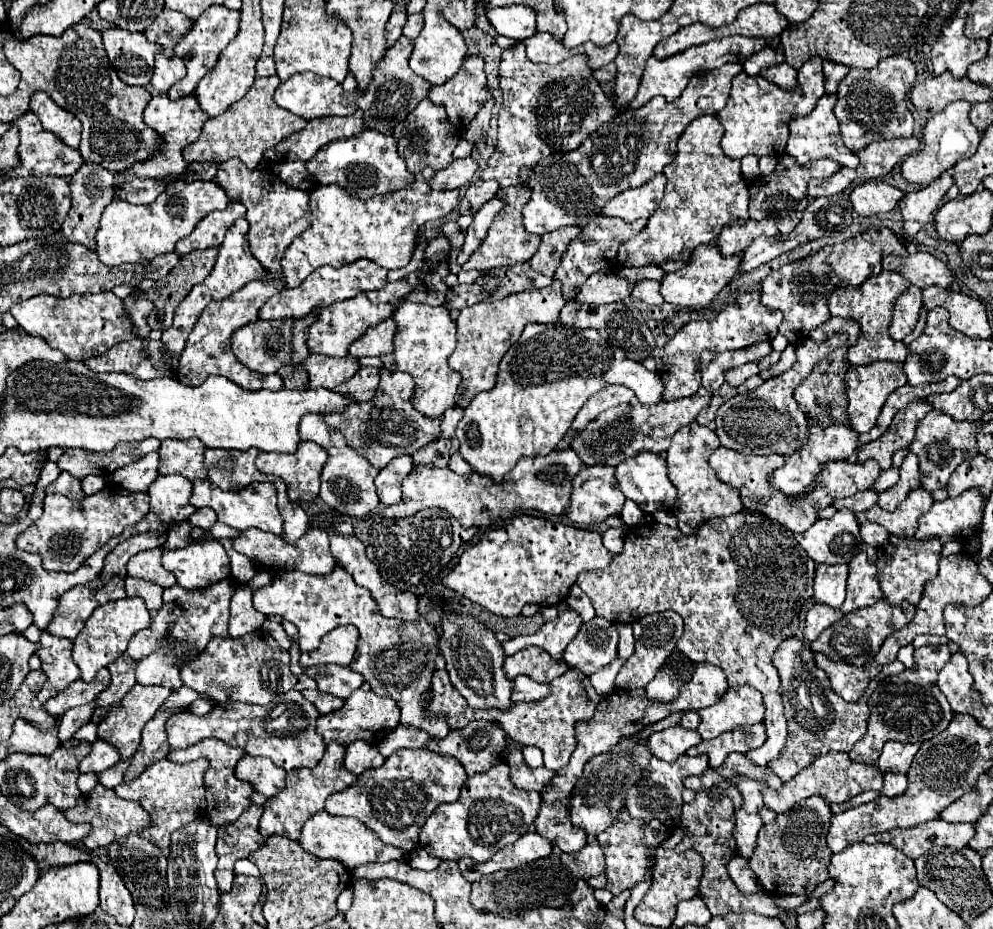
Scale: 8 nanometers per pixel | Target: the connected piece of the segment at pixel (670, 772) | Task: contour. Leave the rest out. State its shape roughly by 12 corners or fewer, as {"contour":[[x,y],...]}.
{"contour":[[706,755],[674,763],[652,757],[628,791],[634,819],[680,825],[684,777],[708,769]]}

